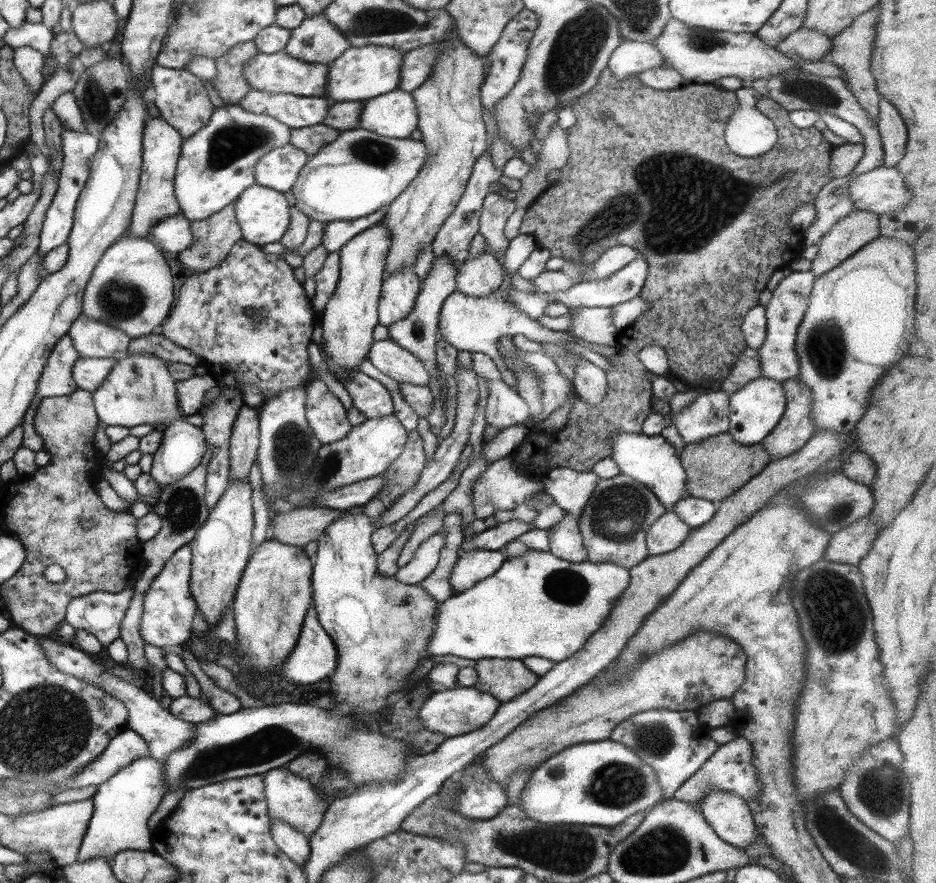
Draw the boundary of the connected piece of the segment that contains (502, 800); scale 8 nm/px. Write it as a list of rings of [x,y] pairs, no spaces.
[[[470,763],[456,777],[461,780],[458,792],[459,804],[455,810],[459,815],[471,820],[489,820],[507,806],[507,795],[504,794],[504,788],[491,780],[491,776],[483,770],[483,766]]]

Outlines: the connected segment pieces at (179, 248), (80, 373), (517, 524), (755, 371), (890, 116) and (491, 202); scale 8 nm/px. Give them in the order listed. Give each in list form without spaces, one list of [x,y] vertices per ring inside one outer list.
[[[181,214],[160,220],[150,230],[162,250],[178,254],[191,246],[190,221]]]
[[[78,357],[72,366],[72,379],[77,388],[93,392],[109,374],[116,362],[109,358],[83,358]]]
[[[517,519],[507,520],[475,534],[473,539],[464,539],[460,545],[461,551],[469,549],[501,550],[510,541],[516,540],[521,534],[525,534],[529,529],[533,529],[530,523],[525,523]]]
[[[746,347],[741,351],[740,357],[733,363],[729,374],[722,379],[720,389],[729,395],[739,391],[744,384],[761,377],[761,363],[758,352]]]
[[[884,98],[878,100],[876,125],[882,142],[882,166],[895,167],[905,154],[907,133],[897,111]]]
[[[487,194],[482,202],[478,218],[478,233],[485,239],[487,250],[495,259],[508,249],[508,240],[503,236],[507,217],[515,210],[516,202],[498,194]]]

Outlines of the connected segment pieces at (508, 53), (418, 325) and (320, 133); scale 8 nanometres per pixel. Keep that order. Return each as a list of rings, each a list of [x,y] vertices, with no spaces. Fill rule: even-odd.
[[[523,7],[515,16],[511,17],[511,20],[502,30],[501,36],[487,54],[490,60],[490,67],[480,86],[480,102],[487,108],[493,118],[494,110],[492,108],[494,104],[509,92],[509,89],[519,78],[520,68],[523,65],[525,56],[527,56],[527,45],[529,39],[533,36],[535,27],[536,16]]]
[[[434,257],[431,271],[427,278],[420,283],[419,293],[415,297],[415,305],[412,311],[401,320],[389,325],[387,332],[389,332],[389,340],[397,343],[401,348],[408,350],[416,356],[427,369],[430,379],[426,384],[430,388],[431,396],[433,396],[433,409],[431,414],[426,418],[430,427],[441,427],[445,423],[444,411],[439,401],[439,385],[436,381],[436,354],[434,351],[436,340],[436,328],[438,316],[443,305],[443,301],[447,296],[455,291],[455,276],[457,270],[453,267],[453,261],[447,257]]]
[[[323,123],[290,131],[289,144],[304,150],[309,157],[319,152],[319,149],[329,144],[340,133],[337,129],[329,128]]]

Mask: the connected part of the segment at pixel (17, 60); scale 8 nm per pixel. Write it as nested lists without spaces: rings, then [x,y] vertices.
[[[22,46],[14,49],[12,60],[14,68],[22,75],[30,92],[38,92],[44,83],[42,75],[44,59],[41,53],[29,46]]]

